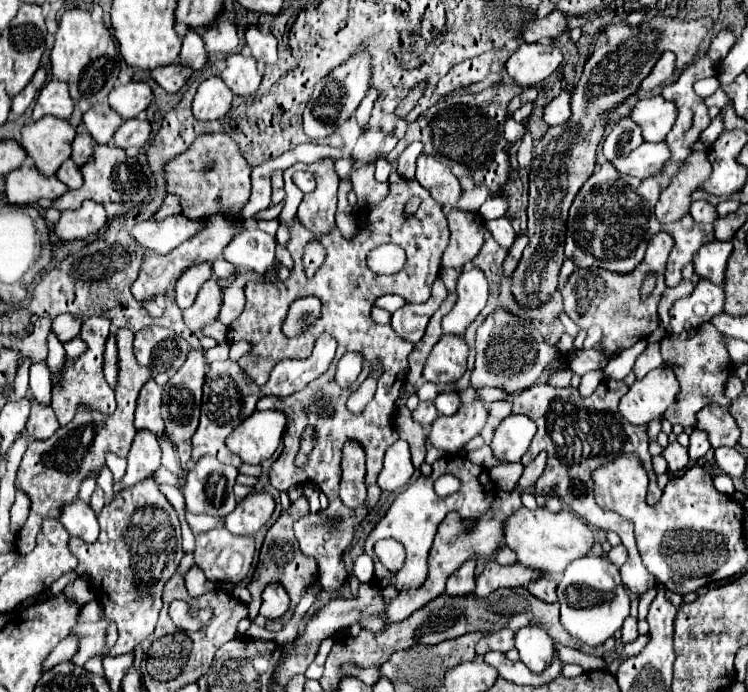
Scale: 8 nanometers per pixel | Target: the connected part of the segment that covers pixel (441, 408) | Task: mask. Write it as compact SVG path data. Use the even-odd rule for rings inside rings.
M442 392L442 394L434 400L434 404L436 404L436 408L438 408L438 412L440 412L442 416L452 416L452 414L456 414L458 408L460 408L460 398L458 398L456 392Z

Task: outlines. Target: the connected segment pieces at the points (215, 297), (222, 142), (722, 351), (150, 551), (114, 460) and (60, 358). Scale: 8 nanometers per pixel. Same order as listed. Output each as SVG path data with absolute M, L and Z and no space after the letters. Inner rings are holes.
M210 280L206 282L198 296L196 296L196 302L184 310L184 322L186 326L200 336L200 330L202 326L210 324L216 320L218 312L220 312L220 304L222 304L222 296L220 296L220 288L216 284L216 280Z
M224 132L200 134L186 152L166 162L164 180L166 192L178 196L182 214L188 218L204 218L216 210L242 210L250 198L250 166L236 142ZM204 162L216 162L216 166L204 172Z
M698 326L694 330L688 332L680 332L680 334L668 334L662 338L660 344L650 344L636 360L634 364L634 374L640 380L646 372L658 368L658 366L670 366L680 382L680 392L676 396L676 402L666 410L664 418L670 424L682 424L684 428L696 428L696 414L710 406L710 404L718 404L718 406L730 406L730 398L726 396L726 382L732 374L732 360L730 354L722 342L722 334L712 326Z
M144 480L128 490L122 490L102 508L98 524L100 536L94 544L86 544L82 538L70 538L68 542L70 552L78 558L76 574L86 574L90 578L94 594L106 614L104 622L74 628L70 632L72 636L78 636L78 650L70 660L76 666L84 666L84 662L94 654L128 654L154 632L162 606L162 588L168 578L176 574L180 558L184 556L178 516L154 480ZM110 622L116 622L120 632L114 648L106 648L104 644L106 626Z
M108 452L108 454L106 454L106 464L108 464L108 468L112 470L114 480L120 480L120 478L124 476L124 458Z
M54 332L48 334L48 350L50 350L50 352L48 352L46 362L48 362L48 366L50 366L52 376L56 376L56 374L60 372L60 366L62 366L64 360L66 360L66 354L64 354L64 346L62 346L62 342L56 338Z

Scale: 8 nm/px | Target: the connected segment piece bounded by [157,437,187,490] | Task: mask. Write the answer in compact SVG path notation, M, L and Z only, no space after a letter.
M158 438L157 441L161 447L161 463L164 467L171 470L176 476L178 476L178 488L183 490L186 483L186 472L182 470L179 464L178 457L175 450L172 448L172 444L166 438Z

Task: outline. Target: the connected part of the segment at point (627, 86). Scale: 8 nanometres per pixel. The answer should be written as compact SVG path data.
M660 14L660 16L652 16L652 18L644 20L638 26L610 24L610 36L608 36L608 26L606 26L594 38L592 54L586 60L584 72L572 92L572 116L564 124L548 128L548 132L542 136L542 140L534 148L534 158L532 158L532 166L530 166L530 202L528 202L528 238L530 238L530 242L522 254L518 268L512 274L512 296L522 308L538 308L538 306L546 304L552 298L552 294L556 292L558 272L564 262L564 234L566 234L568 208L572 206L572 200L578 194L578 190L584 186L584 182L594 172L596 148L606 130L606 114L610 110L614 110L616 106L620 106L628 96L638 92L640 82L652 72L652 68L660 60L662 52L666 52L666 50L674 52L676 66L680 70L686 68L694 60L704 36L712 30L712 24L714 24L714 20L710 16L700 18L700 20L680 20L680 18L668 18L668 16Z

